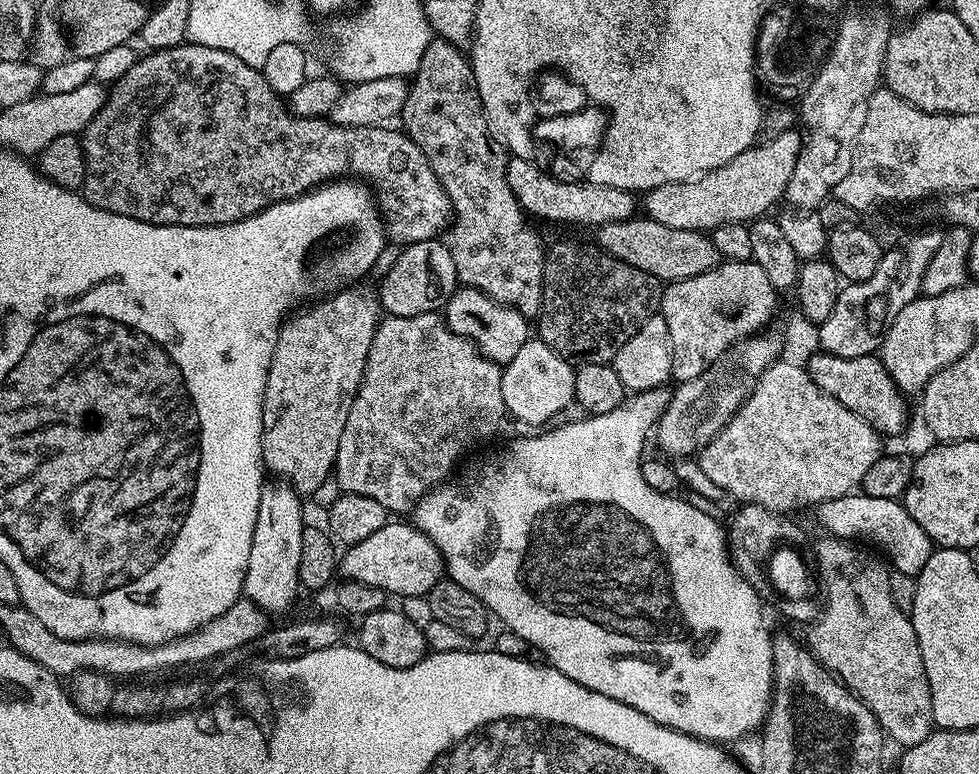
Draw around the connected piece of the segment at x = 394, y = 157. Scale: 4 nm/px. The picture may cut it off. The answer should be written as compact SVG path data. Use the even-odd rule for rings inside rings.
M185 42L173 48L158 48L144 55L148 56L142 57L137 64L130 65L128 73L113 88L110 88L102 110L98 110L98 114L94 114L94 118L82 133L84 157L86 158L86 178L82 195L94 207L106 210L110 214L134 218L138 222L147 224L177 224L183 228L213 228L215 224L233 224L239 220L256 216L263 208L269 208L271 204L292 200L295 196L303 196L305 192L311 192L313 188L321 187L329 182L336 182L341 178L359 178L365 185L374 189L374 200L378 205L379 215L383 219L387 239L391 243L407 246L414 242L435 240L451 225L454 219L452 203L442 182L438 182L438 178L434 174L430 162L426 162L422 150L418 150L415 142L403 131L395 132L392 126L379 128L338 126L328 118L295 116L282 96L271 89L261 69L242 62L242 58L238 58L238 54L233 52L214 50L212 46Z

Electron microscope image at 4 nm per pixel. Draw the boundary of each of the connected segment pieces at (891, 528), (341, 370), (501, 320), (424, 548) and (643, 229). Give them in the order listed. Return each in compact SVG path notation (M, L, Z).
M849 494L842 498L827 500L818 505L818 520L827 535L836 536L849 542L858 538L870 540L893 566L895 571L919 575L921 568L929 561L934 551L932 540L922 526L910 517L904 505L897 499L883 499L880 496Z
M356 290L337 291L331 298L321 299L315 306L304 310L309 312L301 311L296 314L301 316L293 315L281 327L280 337L274 346L274 358L270 362L262 406L264 466L271 475L272 472L276 475L273 477L287 482L301 494L318 491L327 480L329 483L333 475L338 441L346 426L346 414L352 405L353 396L360 389L370 344L374 342L376 327L382 319L382 309L375 291L352 291Z
M457 287L456 293L448 300L448 305L443 308L442 315L450 331L466 338L486 358L501 366L505 366L517 356L518 350L521 350L530 338L529 317L510 306L499 304L476 288Z
M389 522L382 526L382 572L378 570L378 558L376 558L376 582L370 582L370 586L378 586L389 597L397 596L427 596L428 591L446 576L444 556L434 546L434 542L423 530L416 527L415 523L396 524Z
M647 218L602 224L595 232L595 247L626 262L626 266L646 270L646 274L661 282L685 280L698 274L706 274L706 270L715 268L722 260L711 235L694 230L674 230L674 226L662 226L662 222L654 222Z

